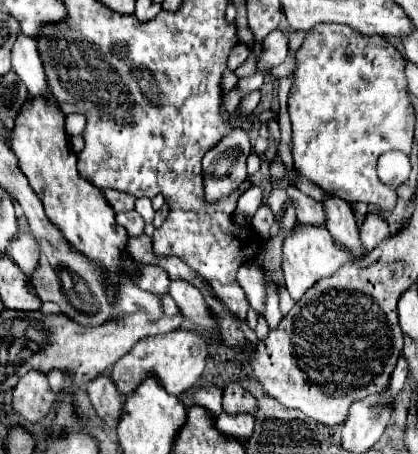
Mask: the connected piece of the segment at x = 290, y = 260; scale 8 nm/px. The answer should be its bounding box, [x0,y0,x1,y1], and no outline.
[283,226,349,300]

